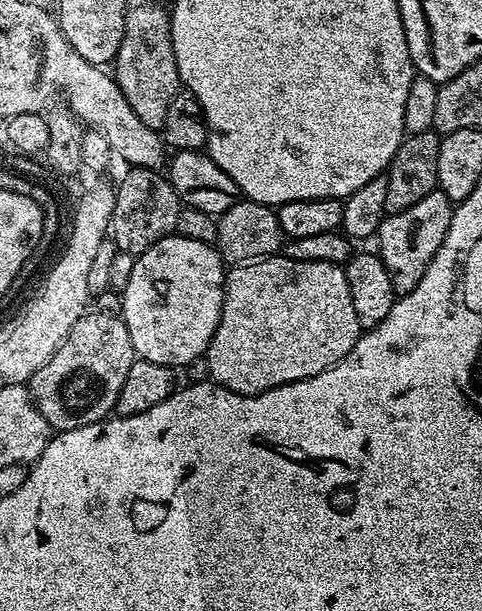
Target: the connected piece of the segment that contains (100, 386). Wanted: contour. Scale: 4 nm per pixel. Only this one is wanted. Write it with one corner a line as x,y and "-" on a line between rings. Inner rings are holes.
87,311
48,362
28,381
30,398
55,433
99,424
115,411
120,386
135,362
132,338
121,316

